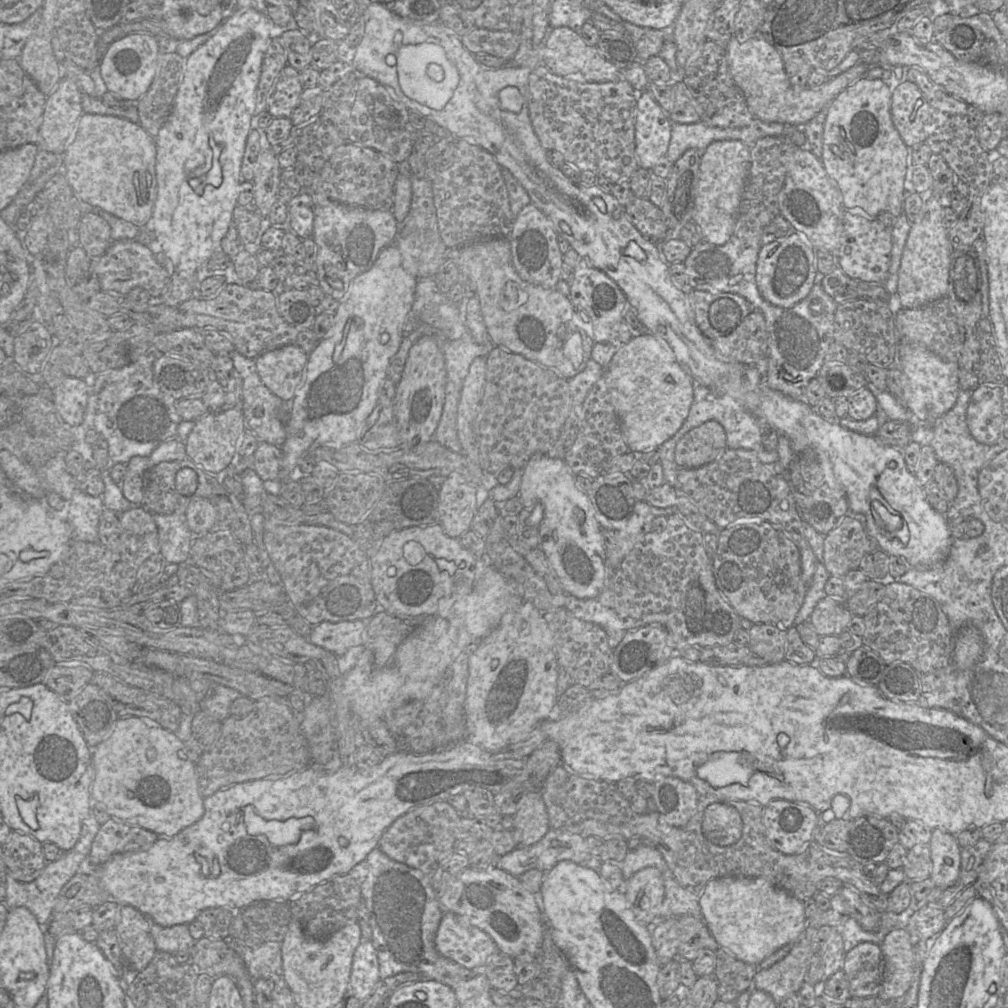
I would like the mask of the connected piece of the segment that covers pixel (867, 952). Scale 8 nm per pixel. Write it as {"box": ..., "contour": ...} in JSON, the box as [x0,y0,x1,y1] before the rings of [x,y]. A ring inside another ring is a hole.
{"box":[843,942,883,997],"contour":[[[872,942],[856,945],[846,953],[843,971],[849,981],[852,997],[878,997],[883,974],[880,945]]]}

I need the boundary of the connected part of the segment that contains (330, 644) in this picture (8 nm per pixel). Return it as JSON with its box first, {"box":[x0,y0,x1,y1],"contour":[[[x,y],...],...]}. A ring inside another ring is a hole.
{"box":[308,620,367,656],"contour":[[[367,620],[321,622],[313,626],[308,641],[336,656],[353,646],[363,645]]]}

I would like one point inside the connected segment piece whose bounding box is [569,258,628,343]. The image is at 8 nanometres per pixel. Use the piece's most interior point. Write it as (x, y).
(591, 290)

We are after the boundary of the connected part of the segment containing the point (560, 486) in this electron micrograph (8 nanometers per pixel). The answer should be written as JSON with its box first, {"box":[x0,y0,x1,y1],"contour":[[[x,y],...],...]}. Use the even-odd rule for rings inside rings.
{"box":[519,454,606,599],"contour":[[[535,454],[523,467],[519,497],[524,509],[542,509],[538,526],[539,547],[545,554],[566,594],[580,599],[596,597],[604,587],[606,551],[601,526],[587,494],[575,482],[575,474],[564,459]]]}

